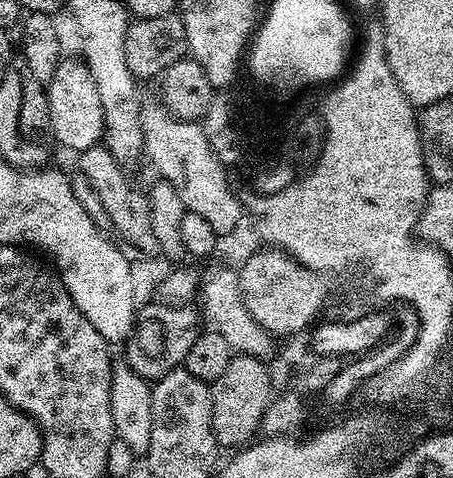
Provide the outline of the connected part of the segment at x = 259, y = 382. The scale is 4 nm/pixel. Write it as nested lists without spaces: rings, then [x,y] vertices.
[[[246,354],[236,355],[231,364],[211,384],[211,424],[213,434],[217,437],[218,447],[233,446],[241,448],[254,441],[260,431],[263,412],[269,407],[269,368],[262,359],[252,358]]]

